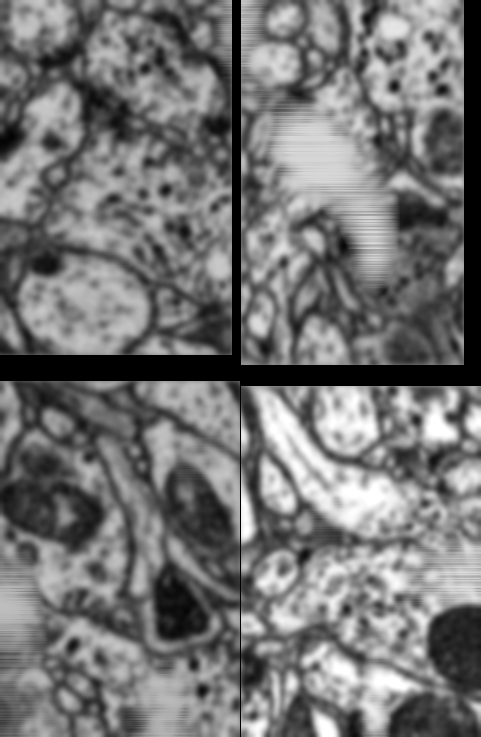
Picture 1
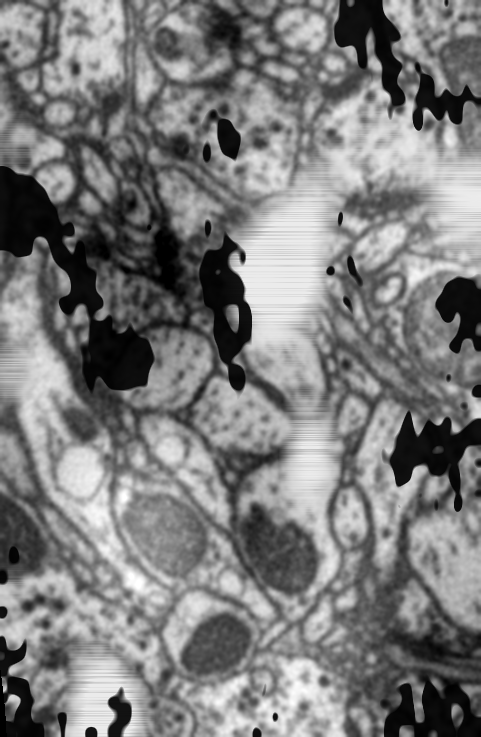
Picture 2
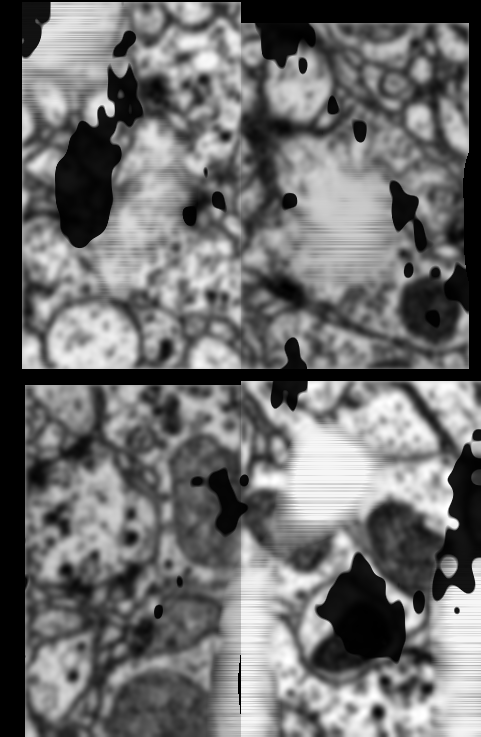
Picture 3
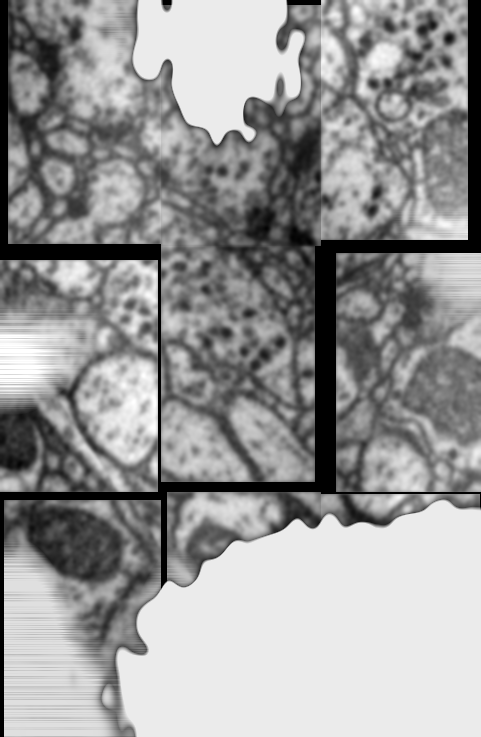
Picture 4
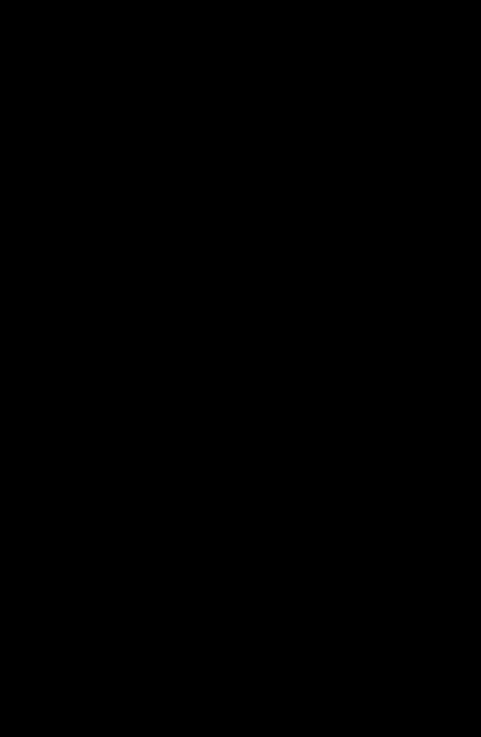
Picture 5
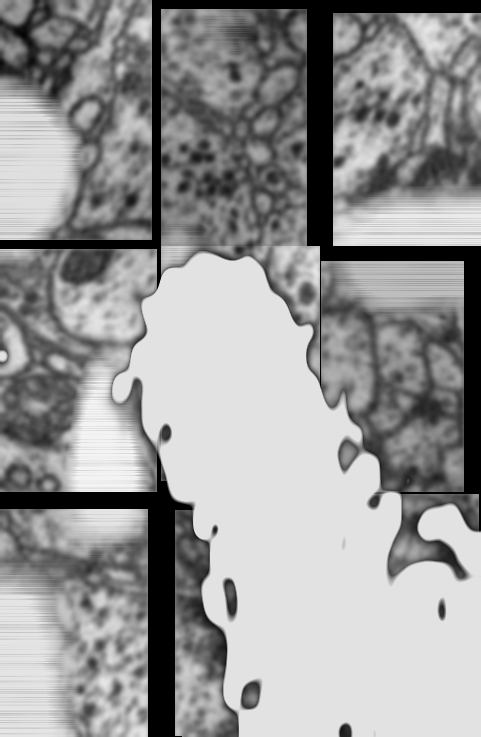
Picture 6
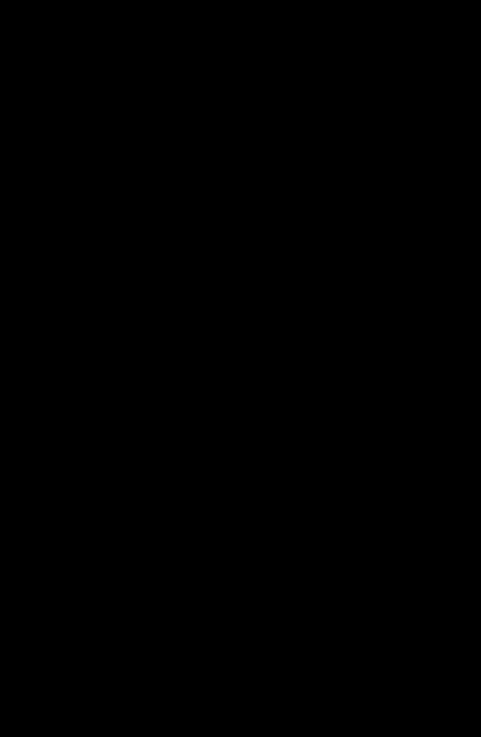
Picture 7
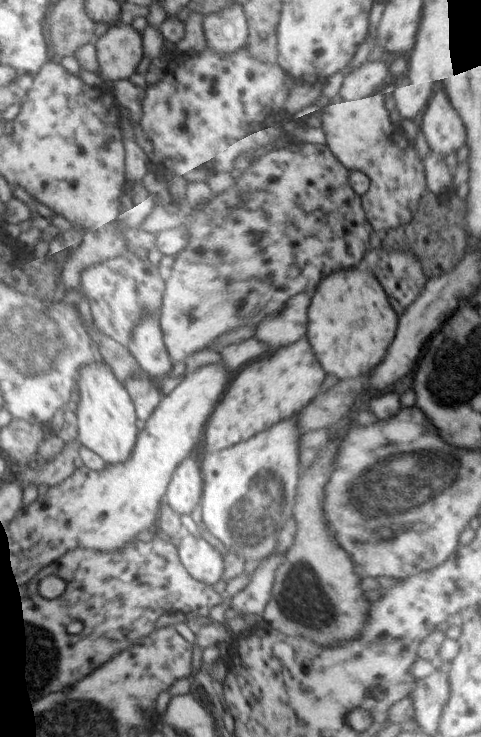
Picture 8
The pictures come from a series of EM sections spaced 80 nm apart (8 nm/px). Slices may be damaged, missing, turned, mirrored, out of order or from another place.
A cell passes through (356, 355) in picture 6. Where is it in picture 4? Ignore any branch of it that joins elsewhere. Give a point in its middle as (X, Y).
(395, 480)

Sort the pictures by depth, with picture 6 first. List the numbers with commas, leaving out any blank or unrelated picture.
6, 1, 8, 4, 3, 2

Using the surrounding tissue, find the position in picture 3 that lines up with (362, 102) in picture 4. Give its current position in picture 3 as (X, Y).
(107, 440)

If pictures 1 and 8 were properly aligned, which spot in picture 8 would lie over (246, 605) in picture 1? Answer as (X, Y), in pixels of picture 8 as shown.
(234, 588)

